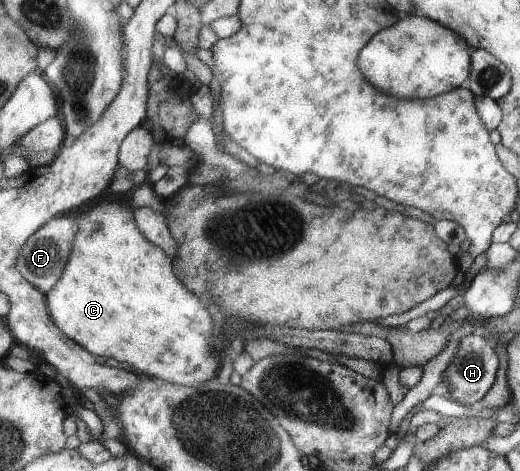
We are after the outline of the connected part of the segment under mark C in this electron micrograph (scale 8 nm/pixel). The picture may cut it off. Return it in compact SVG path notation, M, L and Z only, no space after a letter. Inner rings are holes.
M104 201L104 203L96 205L94 209L82 213L80 219L78 219L78 225L79 230L72 242L70 259L63 267L64 271L60 274L55 286L46 294L47 306L54 323L57 323L59 328L70 339L79 343L93 356L100 357L101 355L103 359L104 357L108 357L108 359L114 357L120 363L128 363L134 371L138 371L142 375L160 377L160 379L168 379L168 381L182 383L182 385L192 385L192 387L214 379L222 371L222 363L220 363L221 351L216 351L216 349L221 349L221 341L214 334L215 323L214 319L212 319L212 314L208 311L206 305L202 303L202 300L180 281L179 276L175 272L172 257L143 234L136 221L135 211L124 207L122 203L116 203L116 201Z

